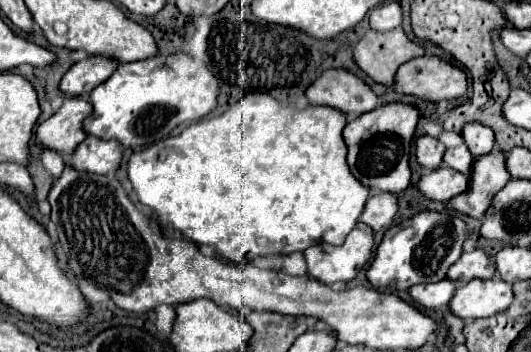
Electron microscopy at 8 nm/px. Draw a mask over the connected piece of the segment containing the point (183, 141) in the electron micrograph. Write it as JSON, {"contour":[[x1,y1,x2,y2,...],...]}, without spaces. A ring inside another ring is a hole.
{"contour":[[250,92,238,104,234,104,230,110,226,110,224,114,190,124,186,130,182,130,182,134,160,140,160,142,148,146,146,150,134,152,128,160,126,172,128,172,128,178,134,186,138,202,152,210,150,216,158,222,158,226,162,230,178,230,182,236,186,236,188,240,192,240,198,246,202,246,202,244,212,246,214,252,224,260,230,260,236,264,248,264,258,256,270,256,270,254,288,256,292,252,304,252,308,246,314,246,320,242,340,246,344,242,346,234,358,222,358,218,364,210,366,198,370,194,366,186,362,186,360,182,356,182,356,178,352,178,352,174,346,166,346,144,342,140,344,126,346,126,346,116,338,110,328,108,328,106,308,106,304,110,294,110,290,106,280,106,268,92]]}

